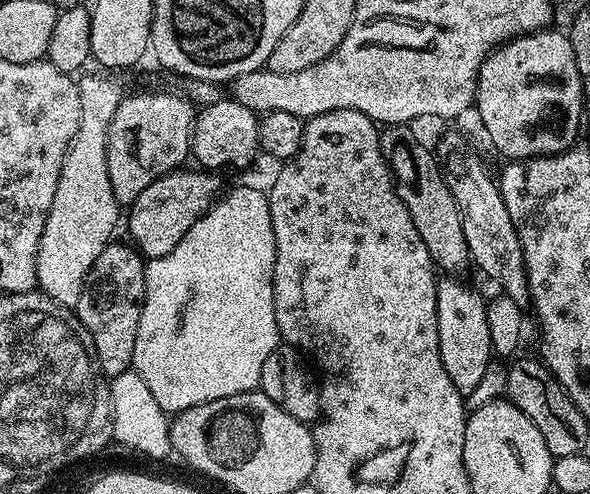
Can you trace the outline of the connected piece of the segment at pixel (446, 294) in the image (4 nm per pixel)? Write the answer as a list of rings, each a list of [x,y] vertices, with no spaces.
[[[440,279],[436,283],[436,311],[438,315],[438,351],[450,383],[467,394],[478,387],[486,367],[493,364],[494,350],[490,343],[490,327],[486,327],[486,301],[460,279]]]

